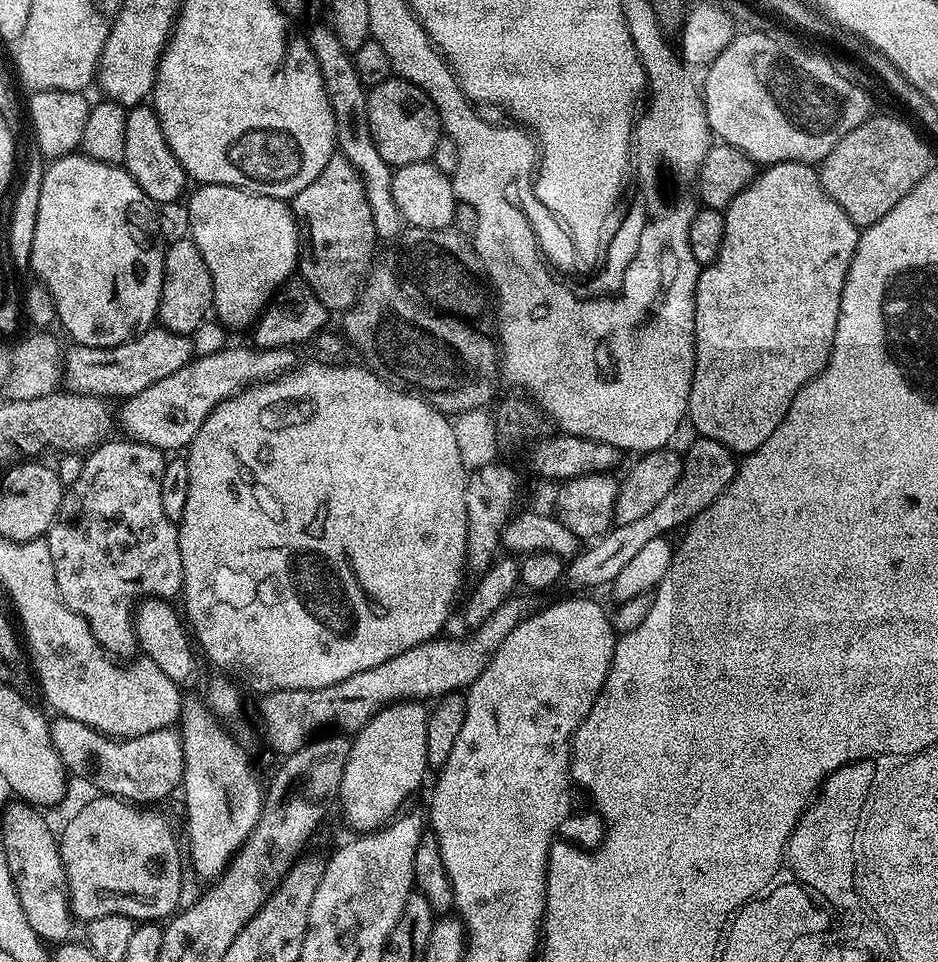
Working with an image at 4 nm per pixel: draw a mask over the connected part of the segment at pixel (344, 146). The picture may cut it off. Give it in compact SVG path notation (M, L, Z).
M327 23L324 24L314 25L312 33L307 33L306 39L318 62L318 70L322 70L322 82L326 86L326 94L336 123L336 147L339 155L345 156L362 178L366 198L370 202L370 214L374 214L374 230L377 237L381 241L392 239L395 241L405 231L406 225L398 210L398 202L394 200L392 189L394 170L384 161L382 154L378 154L378 146L374 146L368 121L368 93L362 78L358 78L353 53L346 46L342 46L334 28Z

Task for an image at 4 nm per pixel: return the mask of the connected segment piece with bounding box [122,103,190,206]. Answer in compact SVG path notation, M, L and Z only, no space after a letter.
M147 103L128 108L126 154L122 166L130 174L130 178L134 178L134 182L138 182L138 186L142 186L144 193L158 206L179 201L185 195L184 187L190 184L188 173L174 156L174 150L170 150L166 134L162 134L156 109Z

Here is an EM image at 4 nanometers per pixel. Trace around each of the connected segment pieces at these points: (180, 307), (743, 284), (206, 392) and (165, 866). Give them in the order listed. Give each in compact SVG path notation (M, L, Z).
M191 238L171 242L164 250L164 281L158 320L172 332L195 333L201 323L209 319L212 307L212 275Z
M798 162L767 165L728 203L723 214L726 234L722 238L722 250L718 250L718 258L712 264L701 267L696 283L696 365L690 386L687 419L690 424L692 420L700 436L722 442L722 446L726 446L731 452L747 454L758 450L758 446L762 446L762 442L766 442L766 438L770 438L770 434L778 430L798 390L802 390L802 386L809 384L828 365L838 326L842 290L846 274L850 270L850 262L858 255L861 229L848 217L846 210L842 210L842 206L838 206L838 202L834 202L834 198L826 194L819 171L813 165Z
M227 346L217 353L197 355L182 370L174 370L170 378L154 382L137 396L127 397L127 432L131 439L149 444L161 450L187 449L193 438L202 430L202 422L223 400L237 396L247 388L277 379L297 363L292 348L234 348Z
M96 794L93 797L89 804L82 805L69 818L64 833L61 831L58 836L60 857L66 870L68 894L75 919L87 922L94 918L106 918L106 914L122 914L134 922L160 922L171 917L181 907L184 868L186 872L182 844L181 841L180 844L176 841L176 832L172 829L171 822L152 806L137 806L119 800L117 796Z

